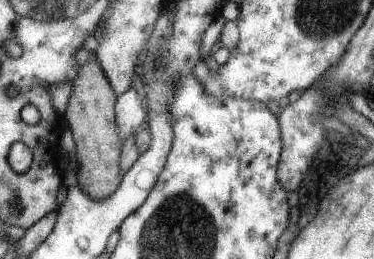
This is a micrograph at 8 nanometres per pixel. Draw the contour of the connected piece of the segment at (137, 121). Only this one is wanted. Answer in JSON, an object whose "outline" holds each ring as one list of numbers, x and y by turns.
{"outline":[[129,87,123,94,118,95,117,119,122,144,125,144,133,133,145,126,147,114,142,106,142,99,135,88]]}

